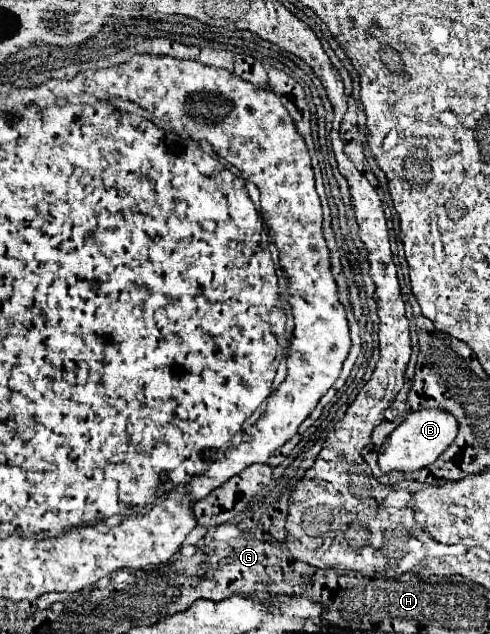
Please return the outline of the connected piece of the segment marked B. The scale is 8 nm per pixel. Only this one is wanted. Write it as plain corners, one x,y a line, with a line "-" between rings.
424,408
418,412
408,412
406,420
382,444
378,454
378,464
384,474
394,470
402,472
418,470
422,466
432,464
454,442
456,434
458,434
458,420
448,410

